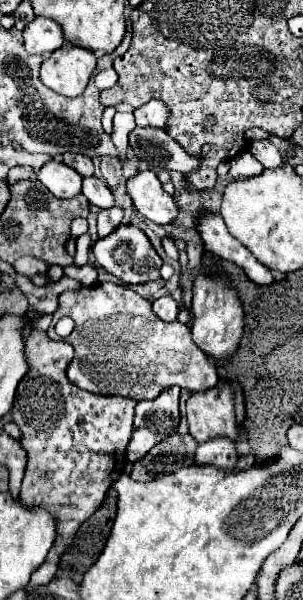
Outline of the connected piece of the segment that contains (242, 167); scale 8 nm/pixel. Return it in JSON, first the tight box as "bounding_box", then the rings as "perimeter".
{"bounding_box":[228,151,264,179],"perimeter":[[[244,151],[244,153],[240,153],[236,159],[230,161],[230,171],[228,171],[228,175],[230,175],[232,179],[246,179],[246,177],[254,177],[254,175],[262,173],[262,169],[264,169],[262,163],[260,163],[252,153]]]}

